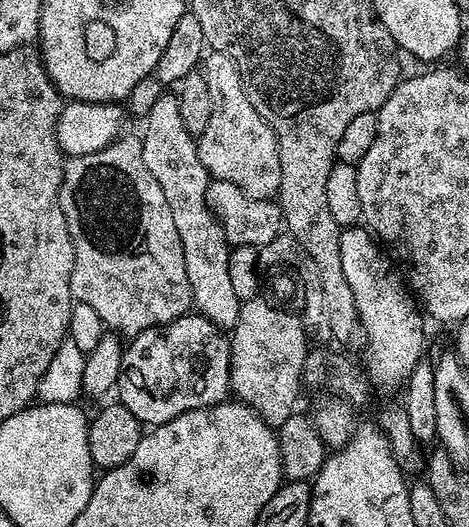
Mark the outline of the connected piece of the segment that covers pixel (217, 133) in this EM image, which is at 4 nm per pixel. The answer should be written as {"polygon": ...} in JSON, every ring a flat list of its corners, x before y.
{"polygon":[[211,51,201,62,201,72,205,83,209,83,209,95,213,102,209,127,205,127,197,139,201,163,214,180,233,183,233,187,241,187,245,195,257,199,274,198,281,183,279,142,269,123,261,119,257,107,249,103,237,63,233,63,229,55]]}

